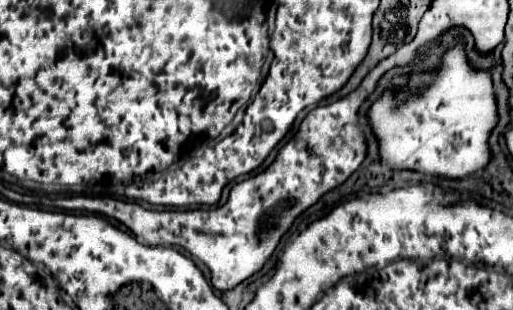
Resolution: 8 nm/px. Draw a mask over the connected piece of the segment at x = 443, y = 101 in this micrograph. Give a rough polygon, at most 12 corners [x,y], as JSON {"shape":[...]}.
{"shape":[[463,45],[417,97],[369,109],[381,159],[465,179],[489,163],[497,99]]}

